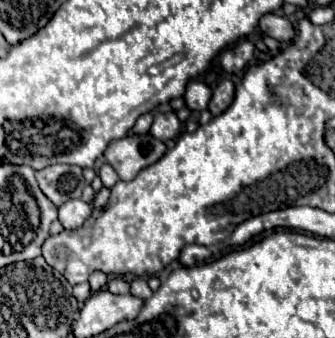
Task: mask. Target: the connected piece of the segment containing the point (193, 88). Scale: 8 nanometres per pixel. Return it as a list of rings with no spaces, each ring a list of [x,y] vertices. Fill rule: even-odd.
[[[190,81],[190,83],[188,83],[188,89],[186,89],[184,99],[186,99],[186,105],[188,105],[190,109],[194,109],[194,111],[206,109],[210,97],[212,97],[212,91],[210,91],[210,87],[206,87],[204,83],[200,83],[200,81]]]

